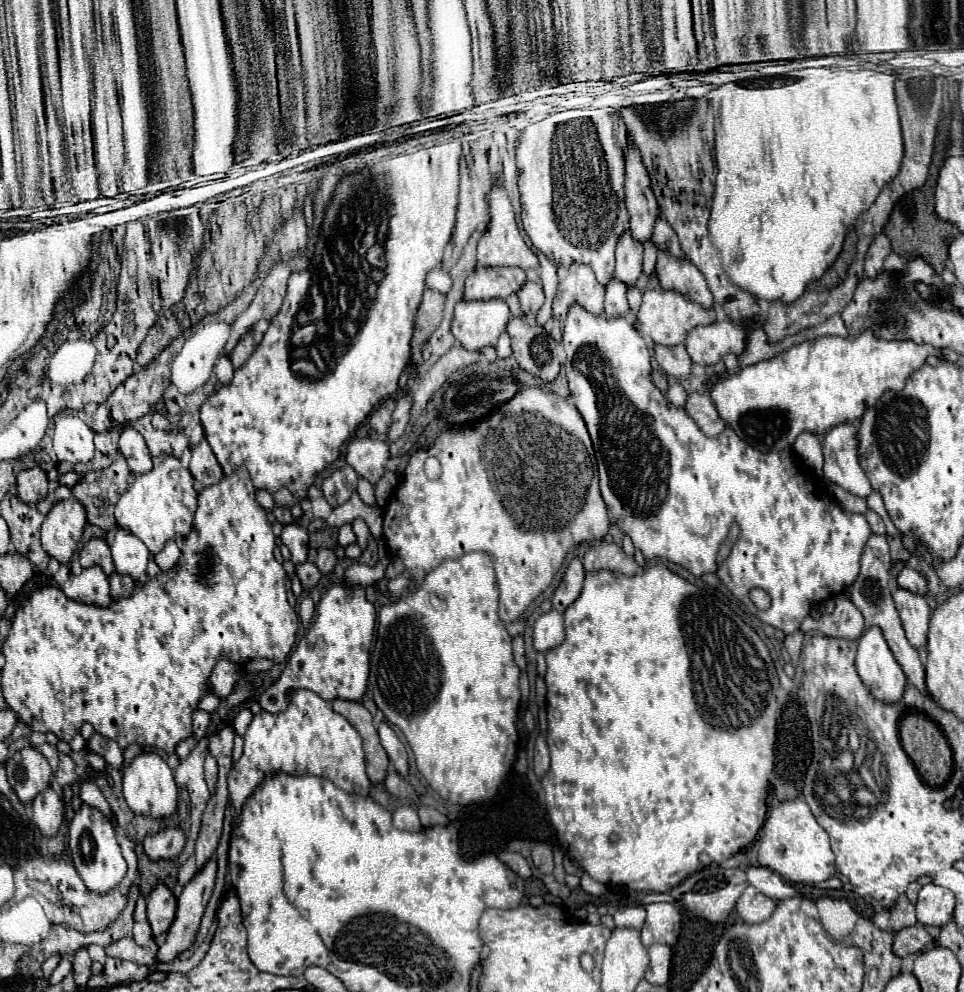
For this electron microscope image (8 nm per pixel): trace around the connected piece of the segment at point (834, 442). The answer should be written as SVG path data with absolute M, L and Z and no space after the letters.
M851 424L833 426L823 440L823 456L825 456L825 482L839 484L847 492L867 498L873 490L869 478L859 466L859 458L855 454L857 448L857 430Z

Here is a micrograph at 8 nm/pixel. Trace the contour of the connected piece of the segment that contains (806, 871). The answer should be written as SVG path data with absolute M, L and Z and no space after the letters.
M803 798L781 802L773 808L763 824L763 836L759 846L759 864L773 868L789 882L817 884L835 874L835 856L829 846L829 834L817 824L807 802Z

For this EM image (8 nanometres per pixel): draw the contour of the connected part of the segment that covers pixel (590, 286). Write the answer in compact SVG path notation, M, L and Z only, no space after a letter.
M573 264L567 270L567 276L559 282L557 296L553 300L553 318L565 320L569 306L581 304L587 312L603 314L603 296L605 286L601 286L593 270L585 264Z

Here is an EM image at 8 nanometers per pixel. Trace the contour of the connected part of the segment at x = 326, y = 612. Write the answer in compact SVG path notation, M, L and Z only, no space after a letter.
M343 584L331 586L319 606L313 626L309 628L307 636L303 636L291 652L283 674L277 678L269 690L259 696L259 704L263 710L277 714L287 708L287 690L307 688L319 694L323 700L331 702L335 698L341 700L361 700L367 690L369 678L369 650L373 642L375 630L375 608L365 598L365 590L361 586L347 588Z

